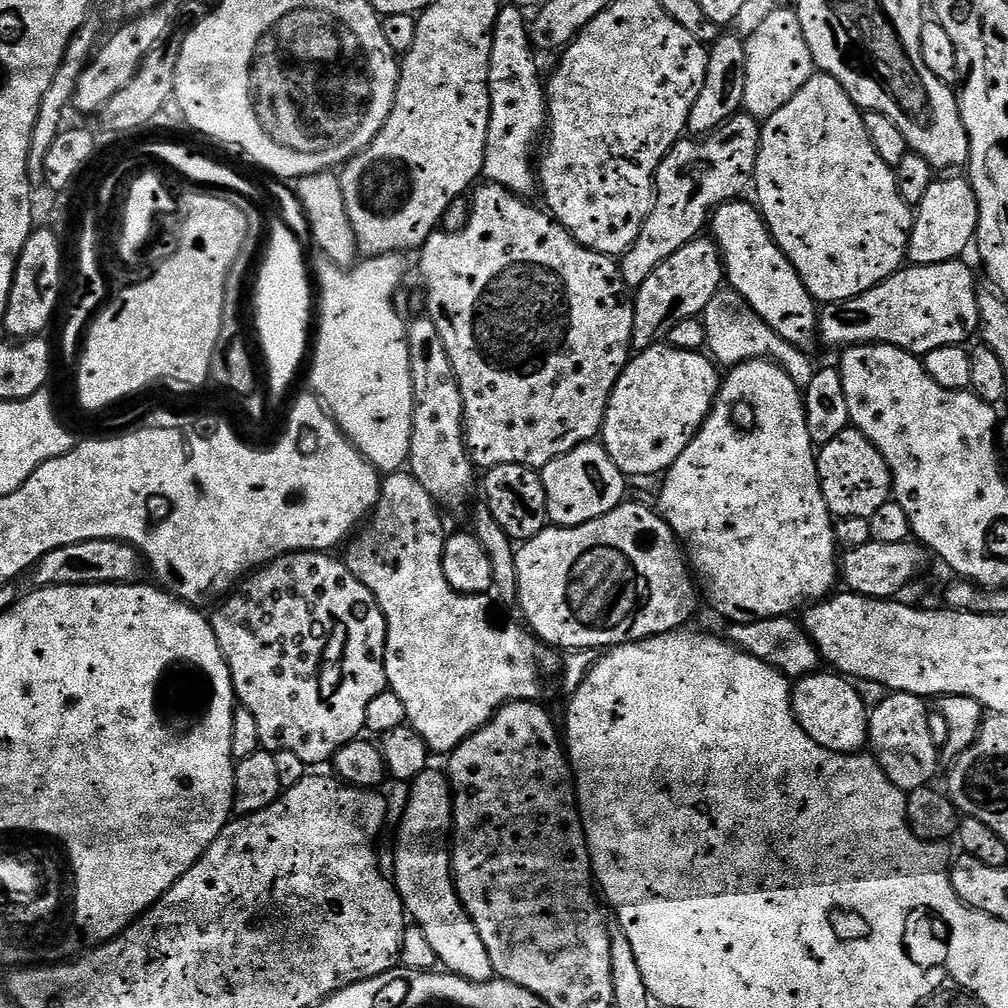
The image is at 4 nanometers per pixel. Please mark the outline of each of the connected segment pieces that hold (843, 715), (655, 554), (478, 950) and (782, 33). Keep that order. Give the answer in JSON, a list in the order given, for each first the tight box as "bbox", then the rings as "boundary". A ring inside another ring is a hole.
[{"bbox":[792,671,869,754],"boundary":[[[827,671],[799,677],[792,684],[792,712],[802,730],[806,730],[806,734],[818,742],[818,746],[845,754],[859,753],[863,749],[860,747],[868,744],[869,709],[864,707],[851,682],[843,675]]]},{"bbox":[516,502,698,650],"boundary":[[[625,502],[610,510],[610,514],[602,514],[602,518],[594,518],[582,526],[573,528],[557,528],[549,526],[538,535],[523,541],[516,548],[516,573],[518,574],[518,586],[516,587],[516,599],[518,609],[524,617],[523,623],[530,629],[531,635],[537,641],[545,640],[552,648],[564,648],[563,650],[607,650],[617,648],[619,644],[633,644],[635,640],[649,640],[651,636],[661,636],[667,632],[674,632],[685,627],[684,624],[696,612],[696,596],[698,600],[698,584],[690,571],[686,553],[676,536],[672,533],[672,527],[664,520],[659,511],[647,508],[644,504],[631,504]]]},{"bbox":[394,770,494,982],"boundary":[[[427,770],[411,781],[409,788],[412,789],[408,792],[408,805],[400,820],[400,836],[408,844],[400,844],[396,848],[396,876],[394,875],[396,891],[400,893],[405,913],[413,925],[421,928],[437,961],[447,971],[470,982],[491,980],[494,973],[490,954],[486,954],[486,946],[482,946],[482,938],[469,918],[468,911],[464,909],[460,895],[456,893],[449,845],[424,844],[453,827],[450,781],[443,771]]]},{"bbox":[743,8,814,122],"boundary":[[[776,8],[760,20],[760,25],[744,40],[744,102],[743,111],[761,122],[769,120],[810,78],[814,65],[810,46],[802,34],[799,11],[792,8]]]}]

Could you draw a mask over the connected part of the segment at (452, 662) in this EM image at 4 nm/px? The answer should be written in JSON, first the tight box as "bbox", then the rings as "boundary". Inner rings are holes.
{"bbox":[342,471,544,754],"boundary":[[[411,471],[385,475],[380,486],[380,501],[358,534],[347,541],[342,559],[354,578],[374,594],[386,618],[388,641],[384,665],[388,688],[402,698],[408,724],[421,736],[429,753],[451,754],[463,740],[490,723],[504,704],[512,700],[539,701],[544,684],[540,681],[540,664],[525,625],[517,622],[499,628],[491,624],[491,595],[461,596],[446,582],[446,574],[442,574],[446,531],[440,515],[436,500],[422,482],[413,478]]]}

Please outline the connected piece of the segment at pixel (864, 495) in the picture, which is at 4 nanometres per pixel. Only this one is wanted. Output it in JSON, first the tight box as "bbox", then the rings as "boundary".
{"bbox":[816,427,893,517],"boundary":[[[849,427],[834,438],[834,442],[823,445],[816,457],[816,469],[820,475],[822,494],[833,517],[872,516],[878,506],[893,499],[892,472],[886,466],[875,446],[857,428]]]}

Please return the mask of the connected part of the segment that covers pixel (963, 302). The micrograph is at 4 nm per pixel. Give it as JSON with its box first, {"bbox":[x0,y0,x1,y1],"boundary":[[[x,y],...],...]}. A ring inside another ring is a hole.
{"bbox":[818,259,980,358],"boundary":[[[963,259],[951,260],[950,262],[942,262],[941,264],[931,264],[930,266],[922,266],[917,264],[915,266],[905,266],[900,271],[895,272],[890,278],[886,278],[878,286],[874,286],[870,290],[866,290],[866,294],[858,294],[854,298],[849,300],[843,300],[837,304],[825,304],[819,309],[820,313],[820,330],[818,333],[819,339],[824,340],[830,347],[836,348],[835,350],[843,350],[849,346],[855,346],[857,344],[889,344],[895,348],[901,348],[907,352],[912,353],[914,356],[923,358],[930,350],[938,350],[942,346],[954,346],[959,344],[961,346],[967,345],[968,339],[971,336],[977,335],[980,326],[980,296],[978,291],[976,292],[976,280],[972,277],[970,269],[964,265]]]}

